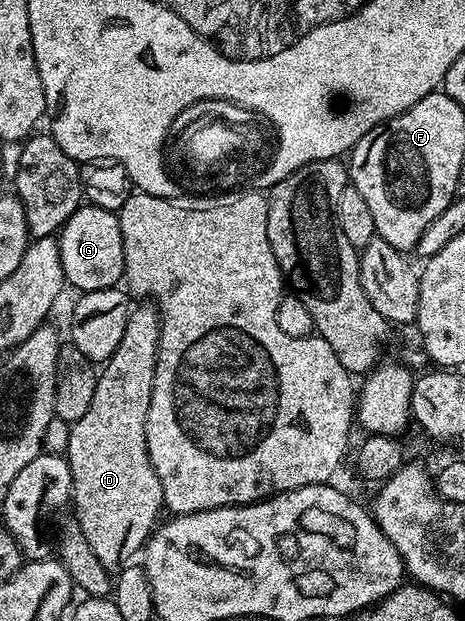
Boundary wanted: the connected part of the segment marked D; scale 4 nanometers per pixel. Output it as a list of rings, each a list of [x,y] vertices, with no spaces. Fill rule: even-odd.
[[[141,302],[141,304],[130,311],[127,318],[127,330],[123,330],[123,342],[119,342],[119,346],[115,350],[115,354],[111,354],[111,358],[104,361],[103,367],[97,373],[97,385],[95,386],[95,398],[91,398],[91,406],[87,410],[87,414],[83,414],[83,418],[72,421],[69,430],[69,441],[67,442],[67,450],[64,455],[67,457],[71,466],[71,478],[73,486],[71,489],[71,504],[75,509],[79,525],[82,526],[82,534],[90,543],[91,550],[95,552],[96,558],[103,564],[110,574],[116,574],[134,559],[133,556],[144,549],[148,539],[153,535],[158,527],[159,519],[157,515],[163,512],[165,499],[163,498],[163,490],[159,486],[159,478],[157,471],[151,466],[151,458],[147,450],[147,430],[145,429],[145,419],[147,418],[147,410],[151,406],[151,390],[155,382],[155,370],[157,369],[157,352],[161,349],[161,313],[156,307],[149,302]]]

